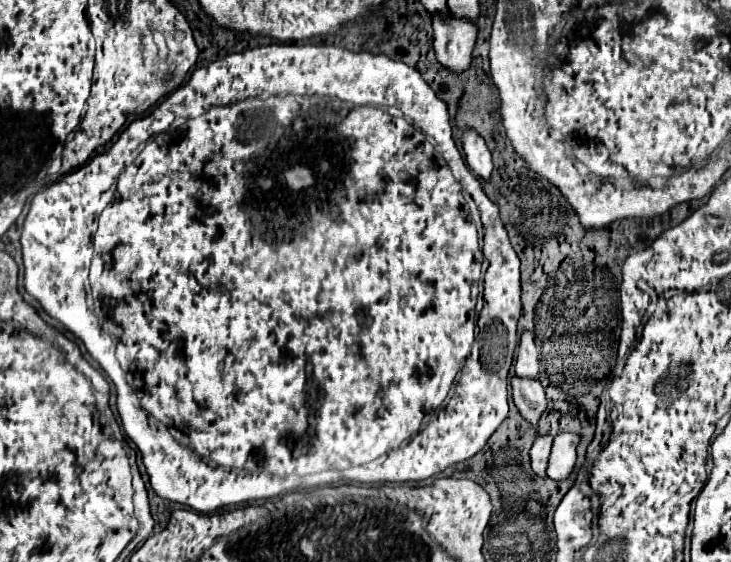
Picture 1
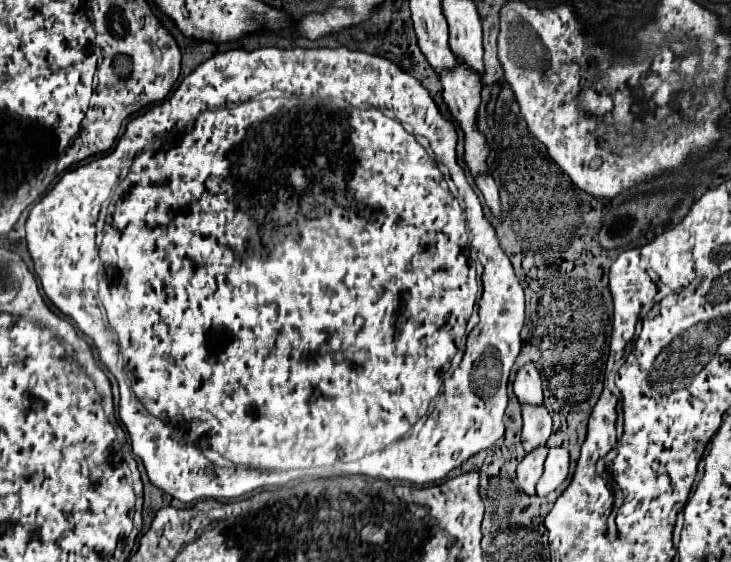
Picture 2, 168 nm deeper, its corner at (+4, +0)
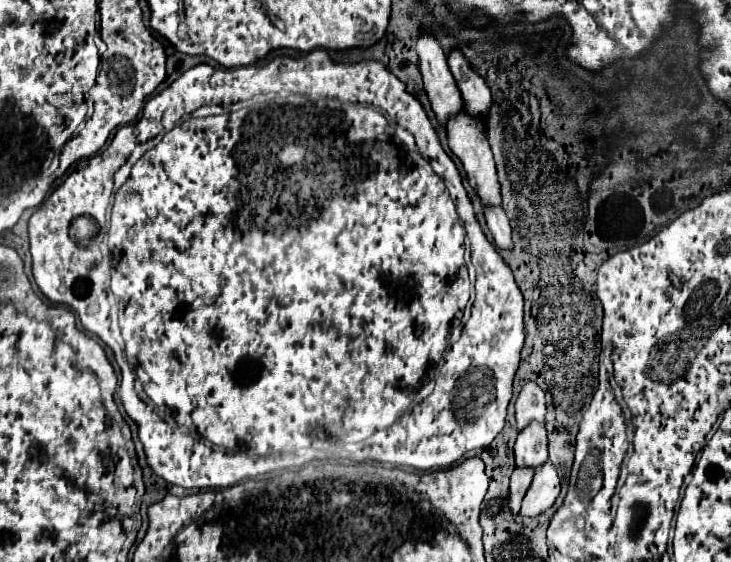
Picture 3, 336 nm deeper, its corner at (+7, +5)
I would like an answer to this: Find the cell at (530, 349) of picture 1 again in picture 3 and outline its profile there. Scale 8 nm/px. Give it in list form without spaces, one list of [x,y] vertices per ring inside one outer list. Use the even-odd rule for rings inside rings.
[[[535,382],[525,384],[525,388],[521,390],[521,394],[517,398],[515,408],[517,408],[517,430],[519,432],[523,428],[527,428],[533,420],[545,422],[545,394],[543,394],[543,390]]]

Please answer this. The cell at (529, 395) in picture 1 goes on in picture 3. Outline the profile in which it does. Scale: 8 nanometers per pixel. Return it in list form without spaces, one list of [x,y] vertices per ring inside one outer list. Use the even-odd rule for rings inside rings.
[[[531,422],[515,442],[515,464],[519,468],[539,468],[547,462],[547,432],[539,422]]]

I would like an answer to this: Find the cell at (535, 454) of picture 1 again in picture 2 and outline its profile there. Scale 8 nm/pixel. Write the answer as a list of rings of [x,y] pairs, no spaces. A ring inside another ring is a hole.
[[[542,445],[538,447],[538,451],[530,451],[526,453],[526,457],[520,461],[518,465],[518,471],[516,471],[516,479],[518,479],[518,485],[524,493],[528,495],[534,495],[536,493],[536,483],[542,475],[542,467],[544,467],[544,459],[546,459],[546,451],[548,447]]]

